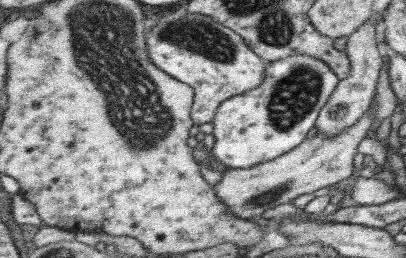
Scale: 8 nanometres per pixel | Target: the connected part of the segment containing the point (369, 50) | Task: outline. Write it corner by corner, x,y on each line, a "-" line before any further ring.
369,19
369,21
365,21
355,33
349,36
349,42
345,51
351,59
351,75
349,75
347,79
342,79
341,83
338,85
338,89
335,89
335,93
333,93
329,104
321,109
316,125
318,133
323,133
323,135
327,135
327,137
341,135
341,133
347,131
351,125
355,125
369,110
369,107
371,107
371,103
373,103
373,99
375,99
375,95
377,95
377,85
381,71
385,66
385,58
381,57
379,47
377,47
377,43
375,43
375,36
380,36
381,27
381,21
377,21
376,24
374,24
374,21

